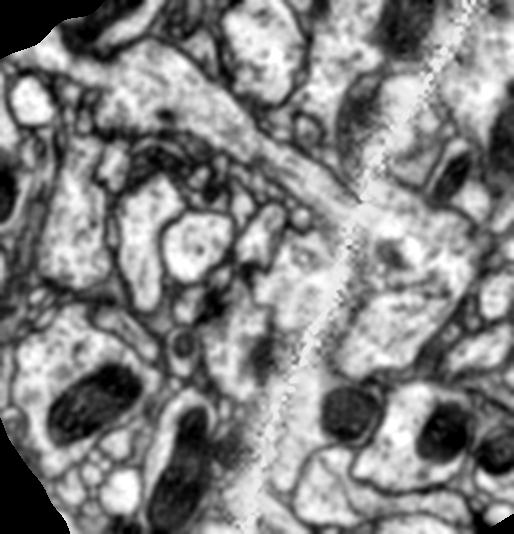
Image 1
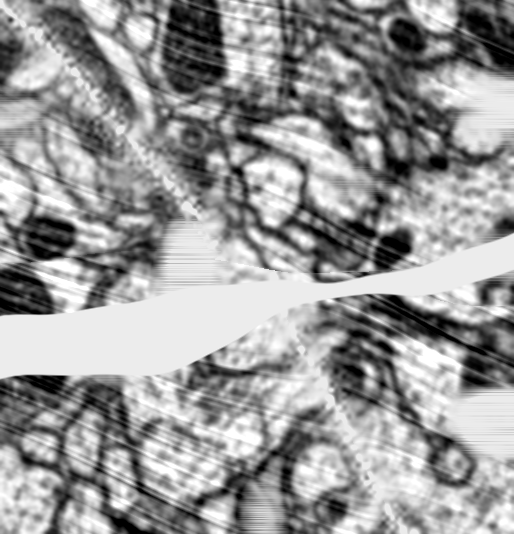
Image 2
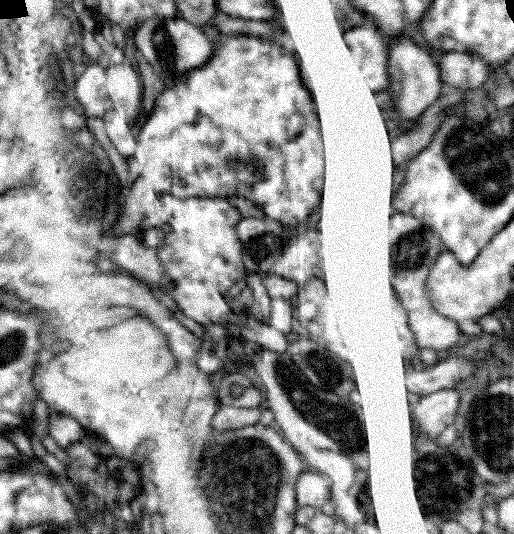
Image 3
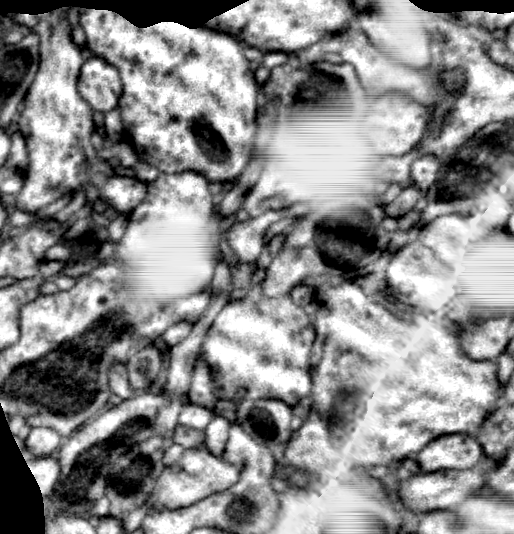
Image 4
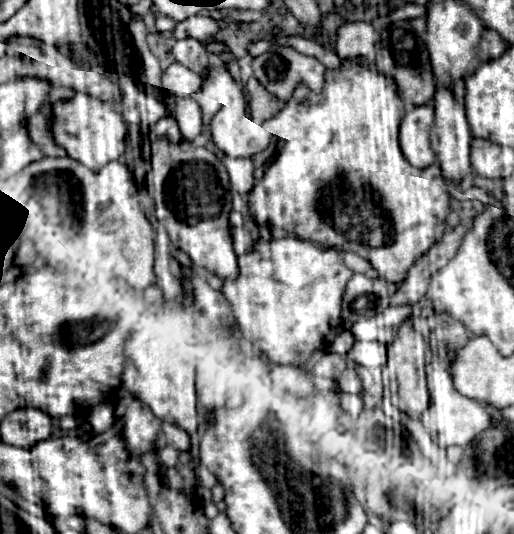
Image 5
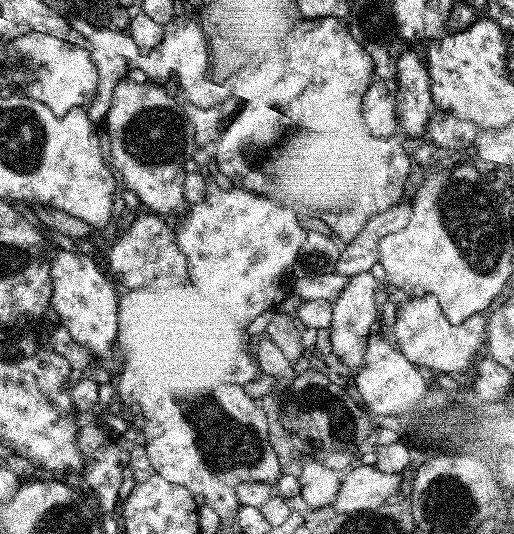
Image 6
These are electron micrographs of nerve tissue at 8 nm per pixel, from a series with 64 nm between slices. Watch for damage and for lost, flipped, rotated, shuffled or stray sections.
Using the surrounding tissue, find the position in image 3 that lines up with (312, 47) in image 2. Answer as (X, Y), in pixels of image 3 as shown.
(129, 510)

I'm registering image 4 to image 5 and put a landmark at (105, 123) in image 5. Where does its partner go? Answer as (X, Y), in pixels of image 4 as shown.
(404, 137)

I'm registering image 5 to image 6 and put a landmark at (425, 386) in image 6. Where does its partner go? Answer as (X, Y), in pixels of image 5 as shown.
(481, 415)

